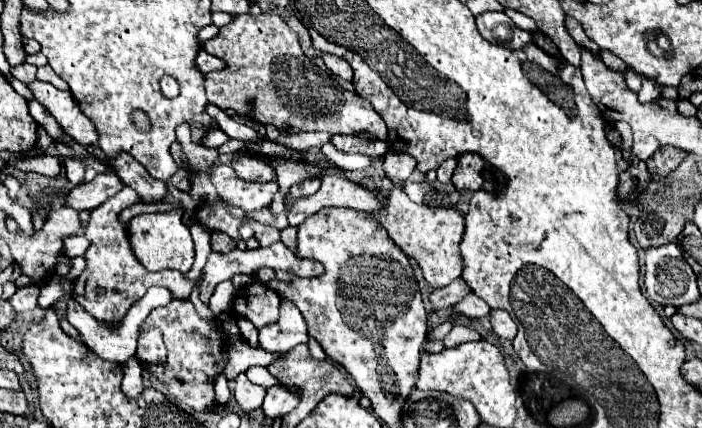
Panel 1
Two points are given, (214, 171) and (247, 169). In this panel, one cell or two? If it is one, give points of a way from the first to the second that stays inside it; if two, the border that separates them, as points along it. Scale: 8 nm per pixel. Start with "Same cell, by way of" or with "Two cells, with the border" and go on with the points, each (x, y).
Two cells, with the border (230, 164), (235, 174), (243, 180), (258, 183), (276, 181)

